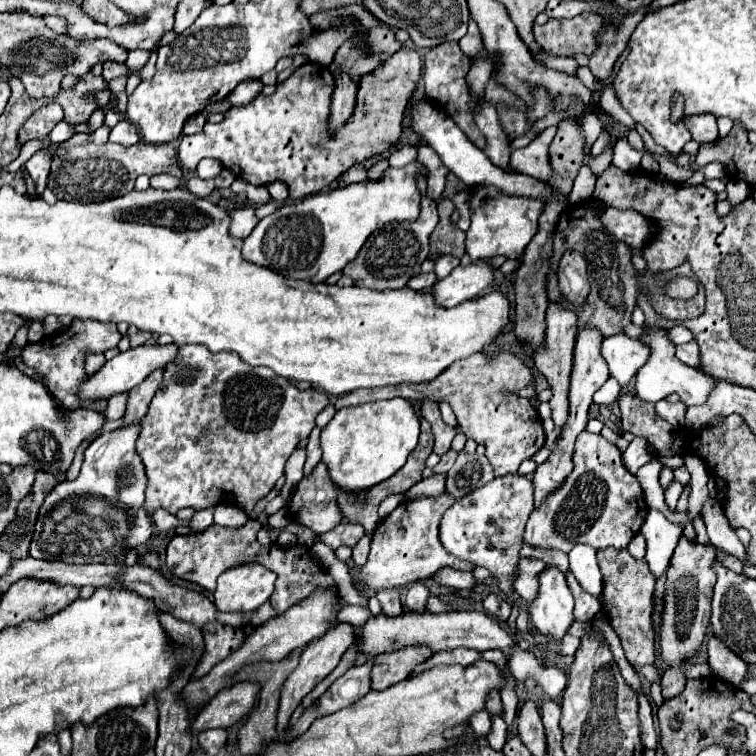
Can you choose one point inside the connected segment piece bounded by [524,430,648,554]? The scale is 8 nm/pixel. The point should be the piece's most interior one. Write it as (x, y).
(601, 504)

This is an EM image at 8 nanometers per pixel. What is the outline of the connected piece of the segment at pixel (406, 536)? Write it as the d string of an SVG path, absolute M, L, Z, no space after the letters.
M442 494L438 498L416 498L402 502L396 510L392 510L384 520L378 522L374 536L372 536L372 548L366 566L360 568L360 586L364 590L384 590L384 588L400 588L410 582L428 580L442 568L454 568L454 570L474 570L474 564L460 560L452 554L448 554L442 548L442 542L438 538L438 526L442 520L442 514L456 502L450 494Z

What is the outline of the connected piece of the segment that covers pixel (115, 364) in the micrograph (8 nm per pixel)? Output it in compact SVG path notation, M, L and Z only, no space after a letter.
M170 344L170 346L138 346L138 348L130 348L126 352L120 352L118 356L108 360L96 374L88 376L84 380L84 384L80 384L78 396L82 396L82 400L96 402L96 400L102 400L102 398L108 400L114 394L128 392L134 386L138 386L150 372L154 372L154 368L164 368L170 360L174 360L176 350L178 350L178 346Z

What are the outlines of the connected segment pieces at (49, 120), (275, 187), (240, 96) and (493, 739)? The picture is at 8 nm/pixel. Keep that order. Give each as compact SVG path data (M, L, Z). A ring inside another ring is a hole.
M50 102L42 108L38 108L28 120L26 124L20 128L20 134L18 134L18 142L20 146L24 146L28 140L42 140L42 148L50 148L50 140L48 140L48 134L50 130L60 122L64 120L64 110L60 104L56 102Z
M274 182L274 184L268 184L266 190L268 190L268 194L272 196L272 200L276 200L276 202L284 202L284 200L288 198L286 184L278 184L278 182Z
M246 80L246 84L234 88L234 92L228 96L228 102L232 106L244 106L244 104L252 102L258 96L260 90L262 90L262 82L258 82L258 80Z
M496 714L496 716L492 716L492 728L490 728L490 732L488 732L488 736L486 736L486 740L488 740L488 744L494 748L494 750L500 750L504 744L506 744L506 722Z

